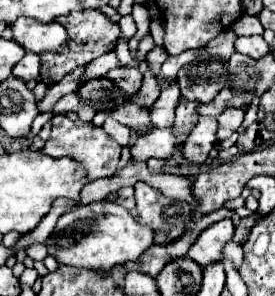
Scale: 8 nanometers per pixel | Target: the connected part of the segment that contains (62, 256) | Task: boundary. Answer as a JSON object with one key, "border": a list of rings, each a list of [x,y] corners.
{"border":[[[104,199],[64,213],[52,231],[52,237],[48,237],[44,245],[48,247],[48,255],[52,255],[60,265],[108,271],[114,265],[136,261],[152,245],[152,239],[152,229],[142,227],[124,207]]]}

